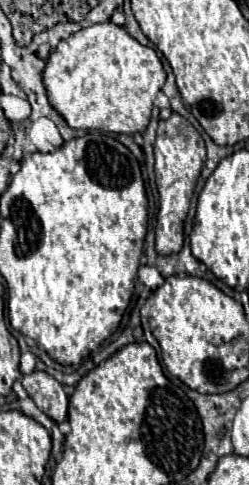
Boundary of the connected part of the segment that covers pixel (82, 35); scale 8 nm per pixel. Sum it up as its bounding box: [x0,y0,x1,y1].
[42,21,166,133]

